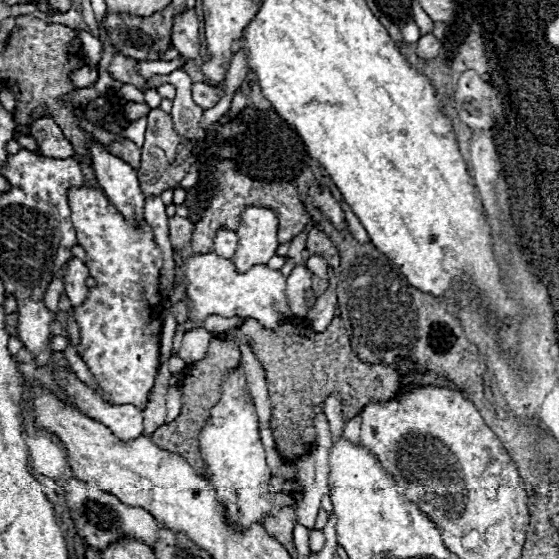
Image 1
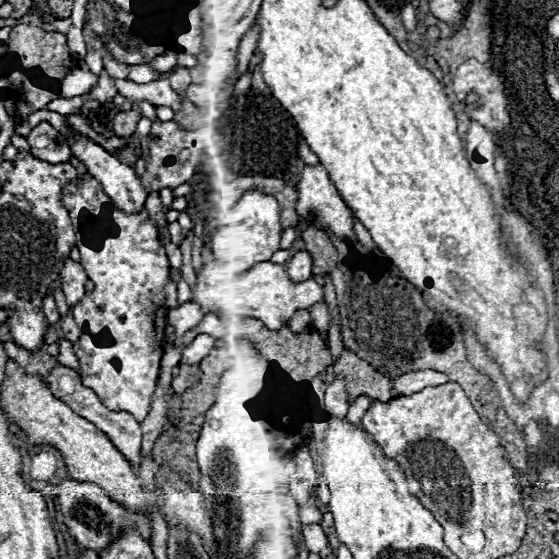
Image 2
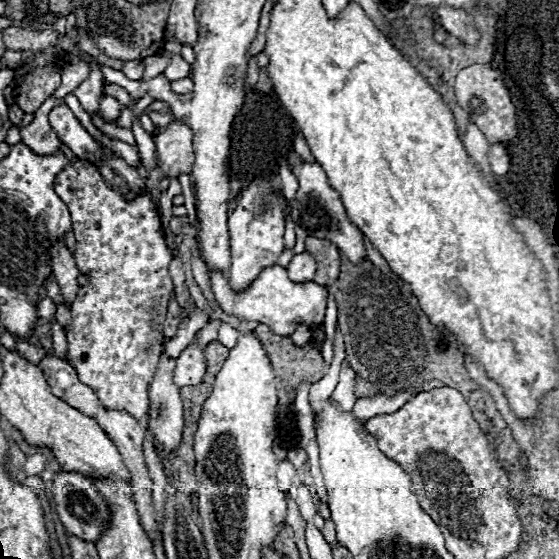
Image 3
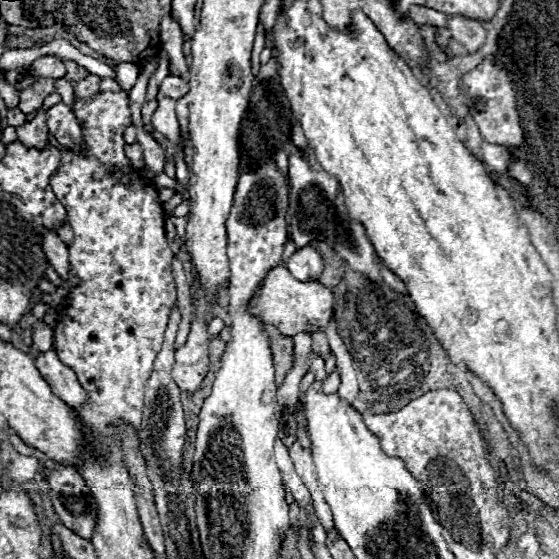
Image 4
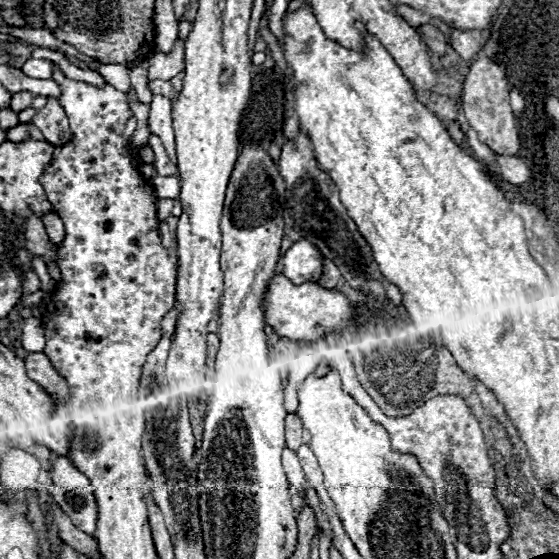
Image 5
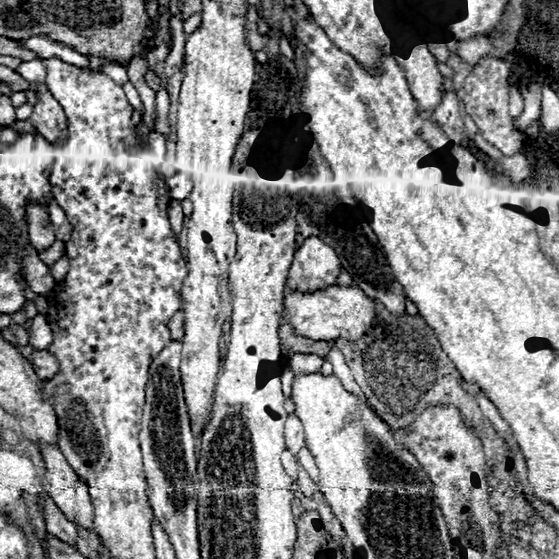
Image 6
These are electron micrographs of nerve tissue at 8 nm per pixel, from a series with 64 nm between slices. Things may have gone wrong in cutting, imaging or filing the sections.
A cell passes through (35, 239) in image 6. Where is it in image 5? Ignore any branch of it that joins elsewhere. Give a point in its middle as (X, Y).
(37, 240)

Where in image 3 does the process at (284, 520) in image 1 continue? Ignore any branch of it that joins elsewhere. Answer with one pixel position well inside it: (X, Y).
(284, 544)

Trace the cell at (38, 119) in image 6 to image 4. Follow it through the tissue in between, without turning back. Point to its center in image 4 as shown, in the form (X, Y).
(64, 127)

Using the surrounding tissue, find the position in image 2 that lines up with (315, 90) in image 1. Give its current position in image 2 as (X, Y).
(314, 85)

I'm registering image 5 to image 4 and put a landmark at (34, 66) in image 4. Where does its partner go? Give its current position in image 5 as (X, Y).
(28, 67)

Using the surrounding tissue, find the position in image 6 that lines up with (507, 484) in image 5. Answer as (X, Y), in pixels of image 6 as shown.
(507, 485)

